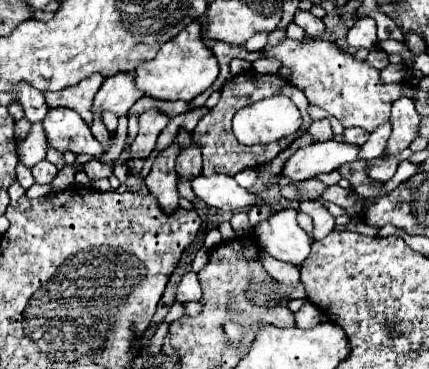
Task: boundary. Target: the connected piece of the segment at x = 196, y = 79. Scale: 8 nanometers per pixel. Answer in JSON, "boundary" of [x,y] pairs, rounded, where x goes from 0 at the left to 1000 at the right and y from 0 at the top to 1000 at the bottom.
{"boundary":[[[450,60],[417,98],[385,114],[357,163],[333,168],[315,184],[315,228],[324,244],[333,244],[338,260],[366,271],[445,276],[455,260],[478,249],[506,217],[510,173],[492,130],[478,125],[469,76],[473,76],[469,60]]]}

